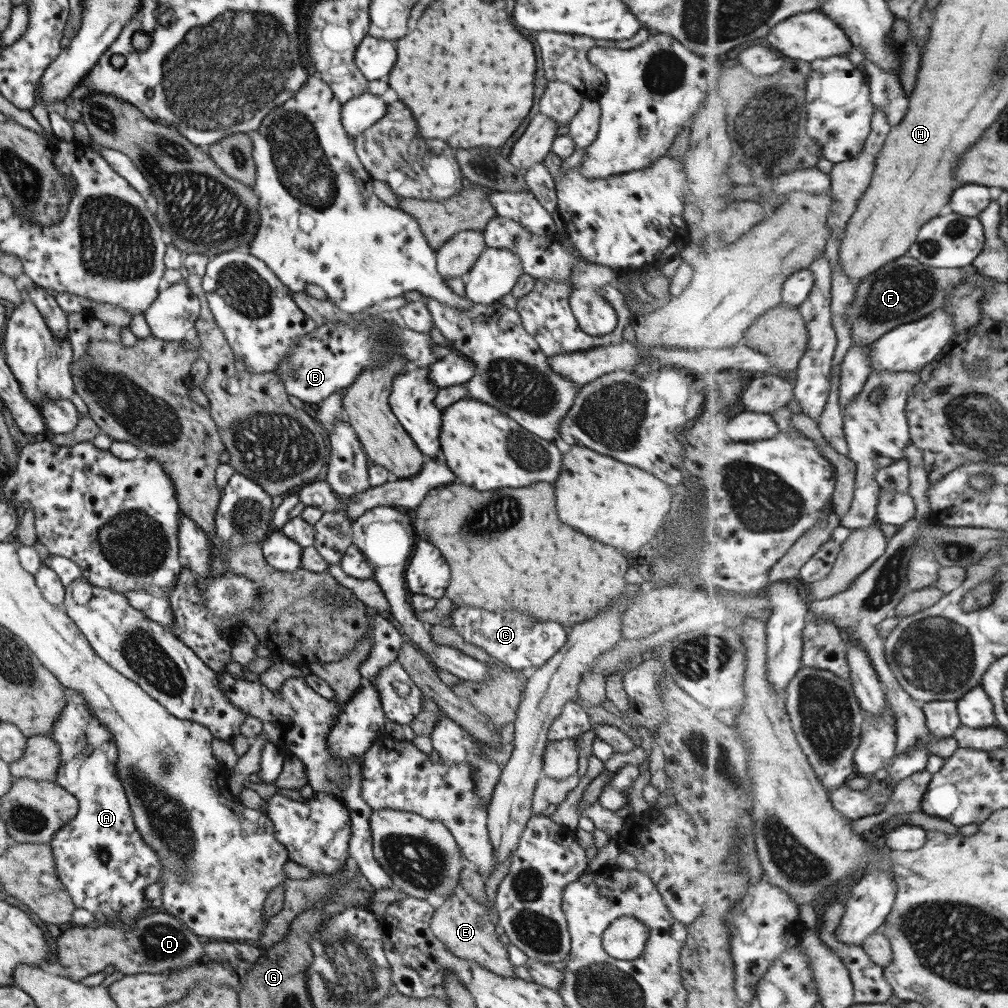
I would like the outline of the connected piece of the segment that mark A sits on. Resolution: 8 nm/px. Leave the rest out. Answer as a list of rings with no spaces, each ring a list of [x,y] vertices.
[[[64,688],[64,699],[66,703],[47,736],[55,742],[59,750],[59,768],[55,775],[55,783],[65,792],[75,796],[78,807],[76,815],[57,830],[49,842],[53,870],[71,897],[75,908],[85,908],[95,915],[94,921],[89,925],[111,925],[130,931],[132,924],[138,921],[139,917],[151,911],[150,901],[145,899],[143,889],[148,884],[158,882],[162,864],[157,861],[153,849],[143,842],[142,836],[139,836],[133,824],[123,785],[117,777],[117,749],[109,731],[99,723],[99,719],[89,713],[89,708],[78,692]]]

